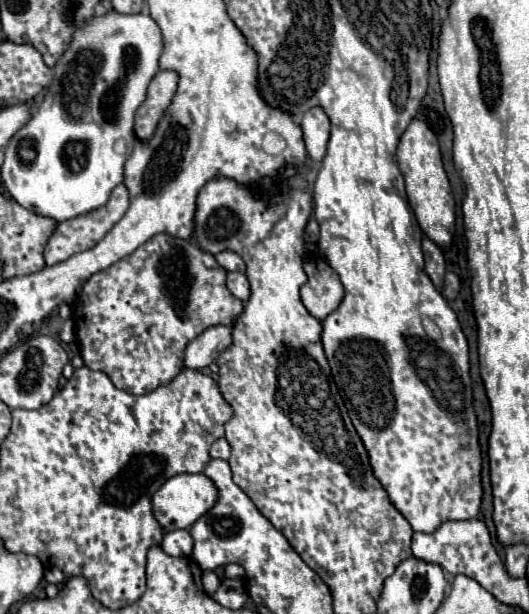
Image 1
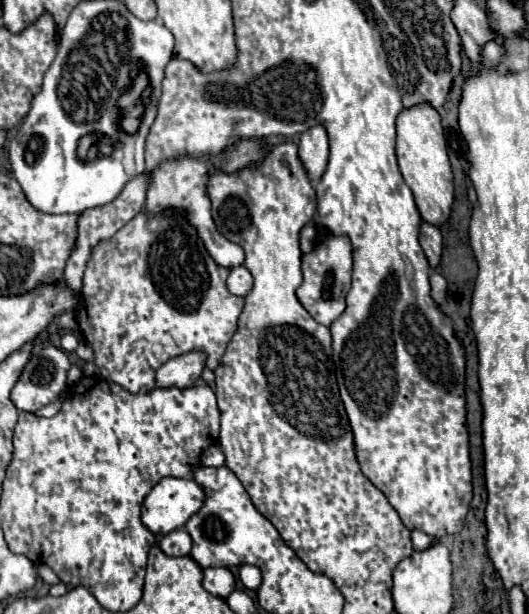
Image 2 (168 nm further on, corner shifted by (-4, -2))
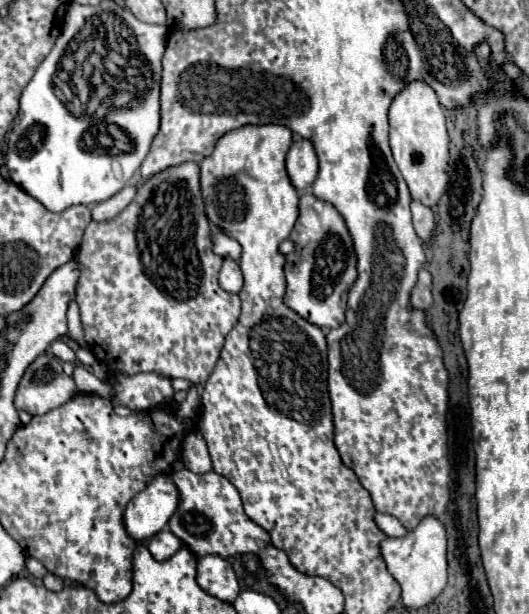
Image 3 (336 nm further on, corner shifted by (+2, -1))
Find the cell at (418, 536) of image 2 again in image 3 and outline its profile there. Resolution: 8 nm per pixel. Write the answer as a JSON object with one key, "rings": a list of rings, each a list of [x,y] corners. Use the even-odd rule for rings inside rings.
{"rings":[[[376,512],[374,520],[376,520],[378,528],[380,528],[386,536],[404,536],[404,534],[406,534],[406,530],[404,530],[404,526],[400,526],[398,518],[394,518],[394,516],[390,516],[390,514],[380,514],[380,512]]]}

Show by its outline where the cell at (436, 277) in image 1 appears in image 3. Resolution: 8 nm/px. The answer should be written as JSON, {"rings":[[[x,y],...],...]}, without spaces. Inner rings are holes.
{"rings":[[[412,200],[412,222],[414,230],[422,240],[428,240],[434,232],[434,212],[418,200]]]}

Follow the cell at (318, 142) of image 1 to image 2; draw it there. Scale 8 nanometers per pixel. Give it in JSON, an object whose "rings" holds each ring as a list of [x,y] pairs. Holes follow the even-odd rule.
{"rings":[[[314,125],[302,133],[298,155],[312,183],[318,183],[328,163],[328,133],[322,125]]]}

